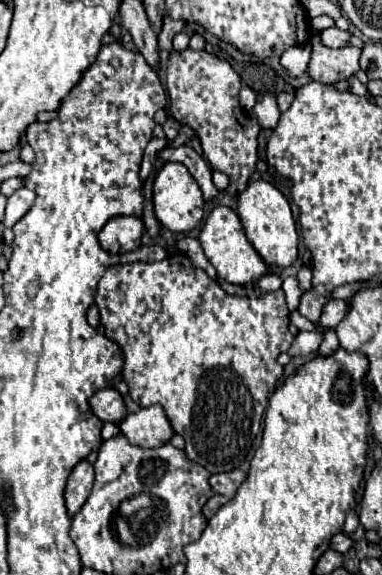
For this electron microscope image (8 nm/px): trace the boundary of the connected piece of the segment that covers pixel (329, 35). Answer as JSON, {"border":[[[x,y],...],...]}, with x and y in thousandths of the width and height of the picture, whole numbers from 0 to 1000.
{"border":[[[882,47],[840,54],[840,75],[856,82],[903,82],[903,78],[914,78],[914,68],[919,68],[919,57],[893,54]]]}

